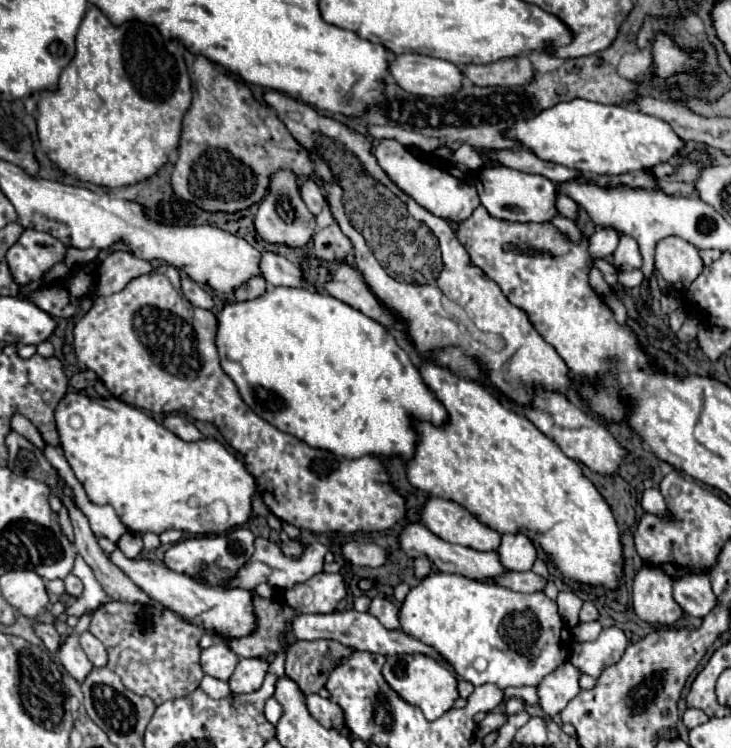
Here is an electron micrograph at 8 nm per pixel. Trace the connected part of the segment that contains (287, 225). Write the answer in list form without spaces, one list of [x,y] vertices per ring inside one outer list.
[[[281,168],[279,172],[275,172],[275,176],[271,176],[267,196],[259,202],[255,228],[267,242],[279,242],[295,248],[301,248],[309,242],[315,232],[315,216],[309,212],[309,208],[303,204],[303,198],[299,196],[295,172],[287,172],[287,168]]]

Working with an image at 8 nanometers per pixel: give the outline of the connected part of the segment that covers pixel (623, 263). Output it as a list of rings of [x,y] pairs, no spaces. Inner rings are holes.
[[[623,236],[615,254],[615,268],[619,272],[625,272],[625,270],[635,270],[635,268],[641,268],[641,252],[639,252],[639,246],[637,246],[637,240],[631,238],[631,236]]]

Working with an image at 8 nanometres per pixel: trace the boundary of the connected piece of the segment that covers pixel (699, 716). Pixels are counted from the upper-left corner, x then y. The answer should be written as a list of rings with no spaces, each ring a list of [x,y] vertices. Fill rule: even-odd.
[[[689,708],[689,710],[685,710],[685,714],[683,714],[683,724],[691,730],[691,728],[695,728],[695,726],[699,726],[699,724],[703,724],[703,722],[707,722],[709,720],[709,716],[703,712],[703,710],[697,710],[697,708]]]

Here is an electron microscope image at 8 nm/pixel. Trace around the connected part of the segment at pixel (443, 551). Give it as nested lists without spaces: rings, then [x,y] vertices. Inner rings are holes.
[[[409,524],[403,530],[403,534],[399,536],[399,540],[401,540],[401,550],[405,550],[411,558],[427,556],[441,572],[461,574],[461,576],[473,578],[473,580],[493,580],[495,576],[507,574],[507,568],[503,568],[503,564],[499,564],[499,556],[495,556],[495,552],[475,552],[473,548],[449,544],[445,540],[439,540],[439,536],[435,536],[431,530],[427,530],[421,524]]]

